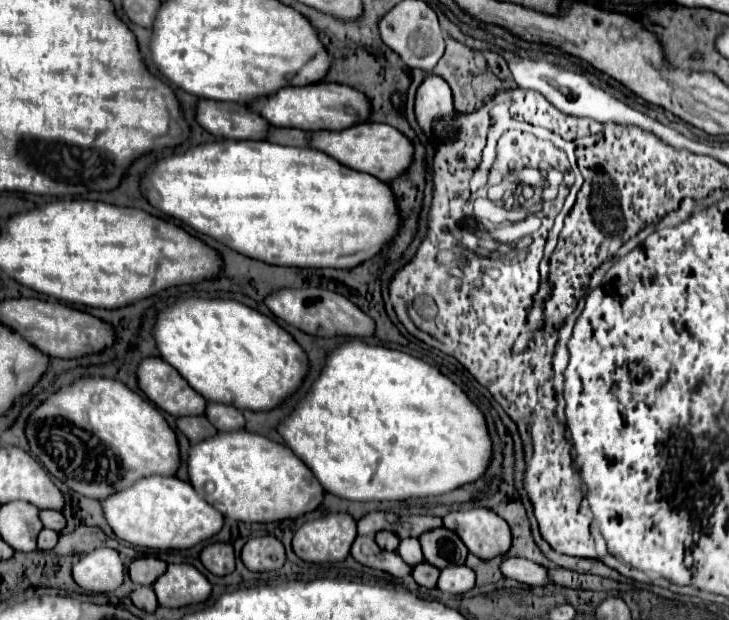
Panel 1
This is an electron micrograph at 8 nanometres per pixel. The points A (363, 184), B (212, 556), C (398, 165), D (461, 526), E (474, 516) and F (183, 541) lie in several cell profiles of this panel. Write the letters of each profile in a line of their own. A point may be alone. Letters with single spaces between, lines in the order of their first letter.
A
B
C
D E
F

